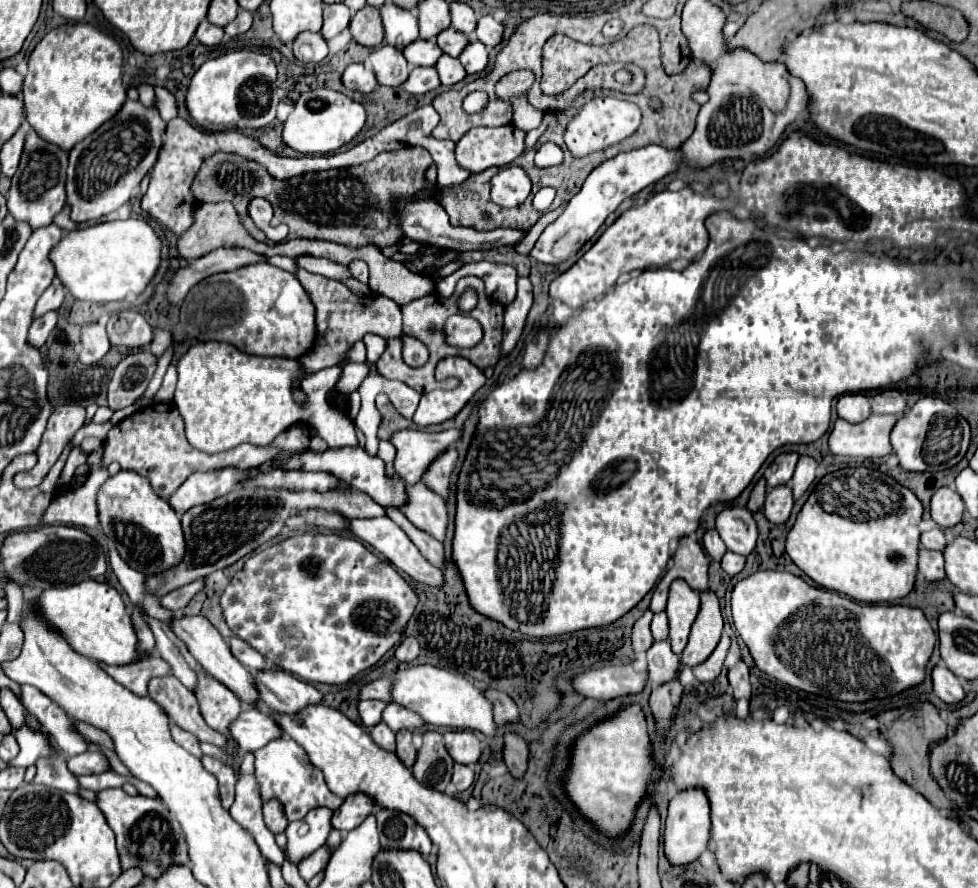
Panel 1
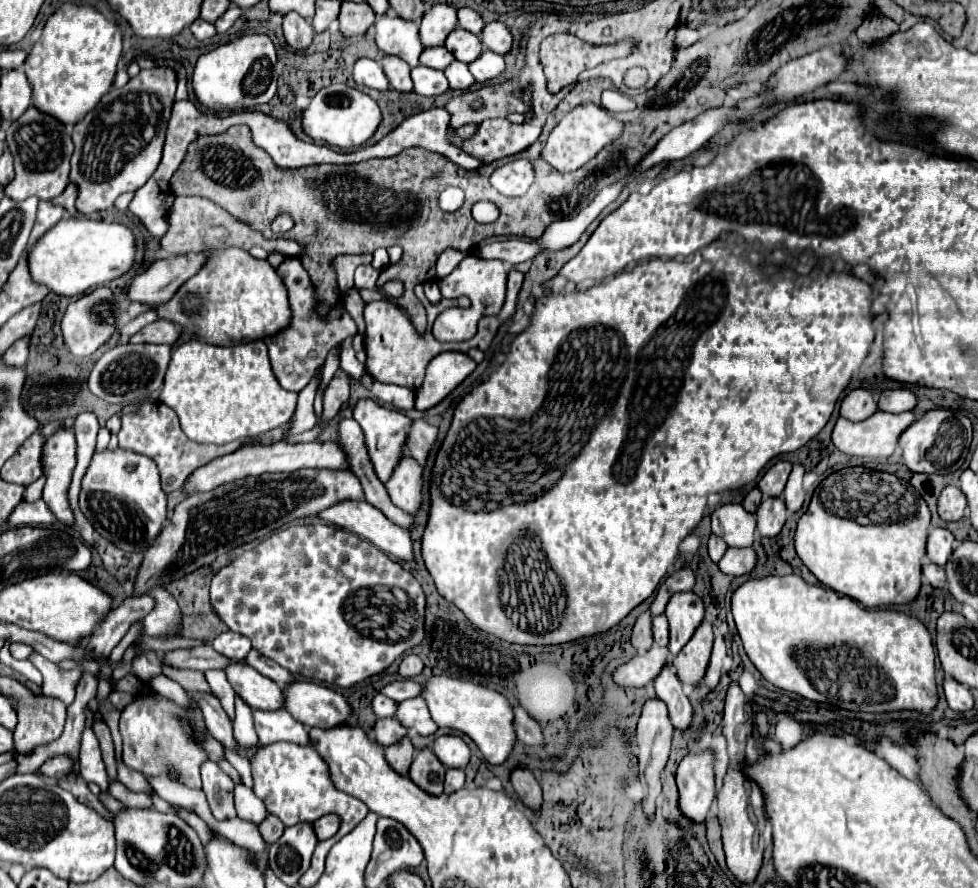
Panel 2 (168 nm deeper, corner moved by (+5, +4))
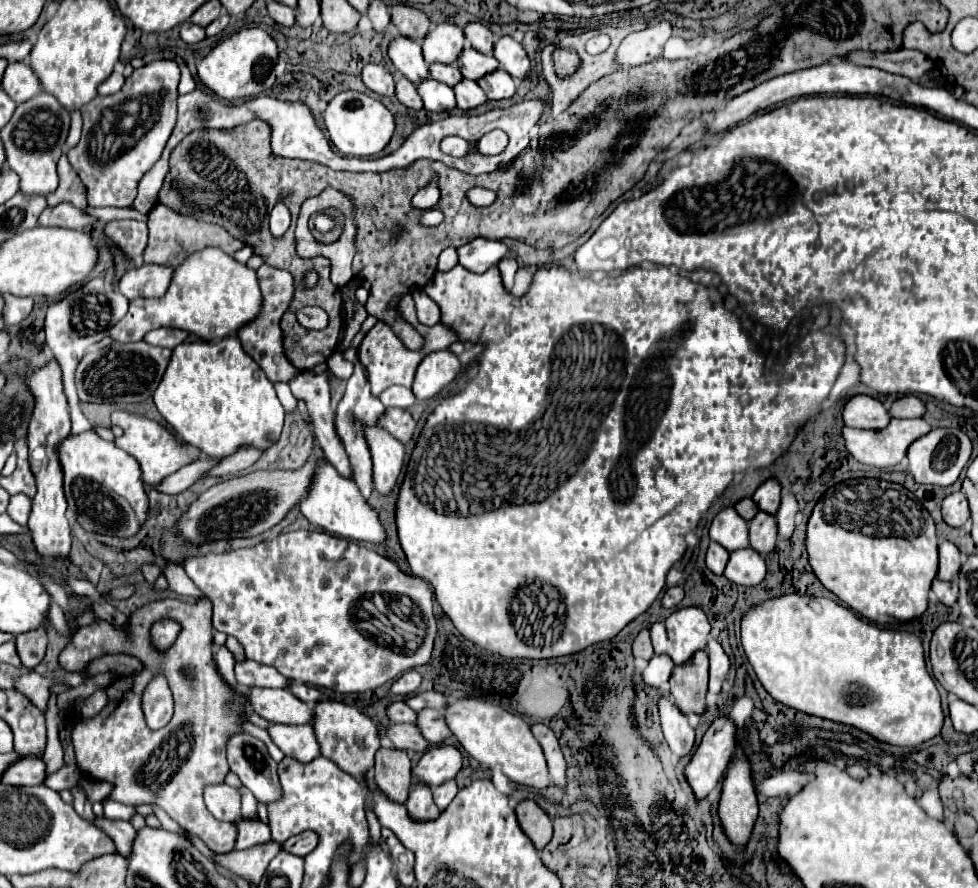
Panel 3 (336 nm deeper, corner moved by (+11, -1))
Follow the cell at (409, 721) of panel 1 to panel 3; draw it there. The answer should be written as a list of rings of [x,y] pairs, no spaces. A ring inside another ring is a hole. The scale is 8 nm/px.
[[[431,708],[421,710],[417,716],[417,726],[431,744],[441,744],[451,736],[451,730],[445,722],[445,712],[439,710],[431,710]]]

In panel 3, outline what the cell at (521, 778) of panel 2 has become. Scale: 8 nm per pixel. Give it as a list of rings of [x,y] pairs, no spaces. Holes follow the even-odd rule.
[[[525,800],[517,806],[517,820],[523,828],[523,832],[531,838],[537,850],[543,850],[551,838],[553,838],[553,828],[551,828],[551,818],[531,800]]]

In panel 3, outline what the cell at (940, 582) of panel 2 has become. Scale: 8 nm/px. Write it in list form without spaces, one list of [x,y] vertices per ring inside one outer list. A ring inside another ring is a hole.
[[[935,580],[933,582],[933,594],[937,596],[937,600],[941,604],[953,606],[957,602],[957,596],[959,596],[957,582],[941,582],[941,580]]]

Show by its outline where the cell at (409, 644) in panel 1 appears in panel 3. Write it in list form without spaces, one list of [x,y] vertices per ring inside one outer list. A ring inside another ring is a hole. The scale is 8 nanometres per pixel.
[[[409,670],[393,682],[391,692],[393,692],[393,696],[411,696],[417,692],[419,684],[421,684],[421,676],[415,670]]]

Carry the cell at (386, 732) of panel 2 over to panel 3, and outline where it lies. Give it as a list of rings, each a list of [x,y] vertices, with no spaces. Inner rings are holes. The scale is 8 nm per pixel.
[[[391,724],[385,734],[395,748],[405,752],[425,752],[429,748],[429,742],[415,724]]]

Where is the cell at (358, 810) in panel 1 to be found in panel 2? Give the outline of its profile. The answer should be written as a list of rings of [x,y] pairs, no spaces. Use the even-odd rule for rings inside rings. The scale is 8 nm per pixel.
[[[323,815],[321,819],[317,819],[313,823],[315,827],[315,833],[317,833],[317,839],[329,839],[333,837],[337,831],[339,831],[339,815]]]

